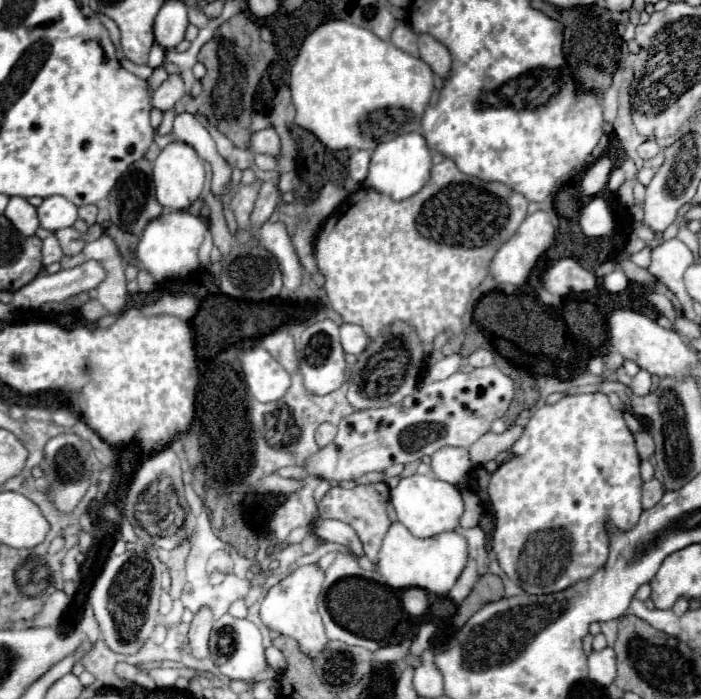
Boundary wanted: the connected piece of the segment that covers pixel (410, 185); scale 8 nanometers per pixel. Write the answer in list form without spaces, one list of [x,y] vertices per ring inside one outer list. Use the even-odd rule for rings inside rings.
[[[408,132],[408,134],[396,136],[394,140],[378,144],[378,148],[372,152],[370,172],[364,180],[364,186],[390,196],[392,200],[404,200],[420,192],[420,188],[430,178],[430,168],[432,168],[432,156],[424,136],[418,132]]]

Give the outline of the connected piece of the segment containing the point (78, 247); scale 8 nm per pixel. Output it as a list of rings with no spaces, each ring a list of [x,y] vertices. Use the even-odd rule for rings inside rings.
[[[62,228],[56,232],[56,238],[64,250],[66,256],[76,256],[78,252],[82,252],[84,248],[84,240],[82,240],[82,234],[76,230],[76,228]]]

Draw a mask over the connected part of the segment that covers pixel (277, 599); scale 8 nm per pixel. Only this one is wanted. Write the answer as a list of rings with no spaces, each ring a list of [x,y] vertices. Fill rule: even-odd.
[[[318,564],[300,566],[292,574],[288,574],[284,580],[280,580],[276,586],[272,586],[260,606],[262,622],[284,636],[298,640],[302,652],[306,652],[310,658],[316,658],[322,652],[322,648],[328,644],[324,624],[316,608],[322,582],[324,582],[324,570]]]

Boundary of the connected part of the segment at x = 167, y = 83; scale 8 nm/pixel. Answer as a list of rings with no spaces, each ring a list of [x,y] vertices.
[[[170,74],[158,90],[152,92],[152,106],[166,112],[176,106],[176,102],[184,96],[184,80],[180,74]]]

